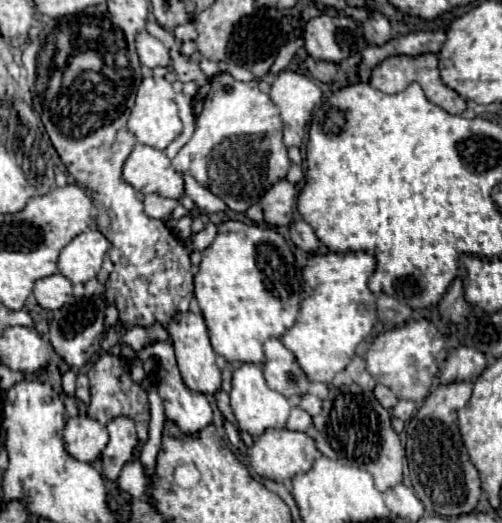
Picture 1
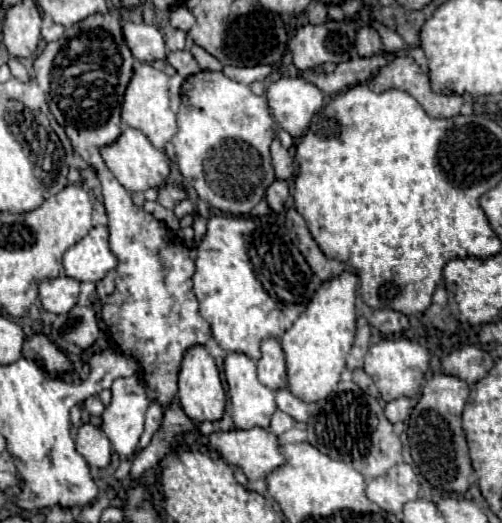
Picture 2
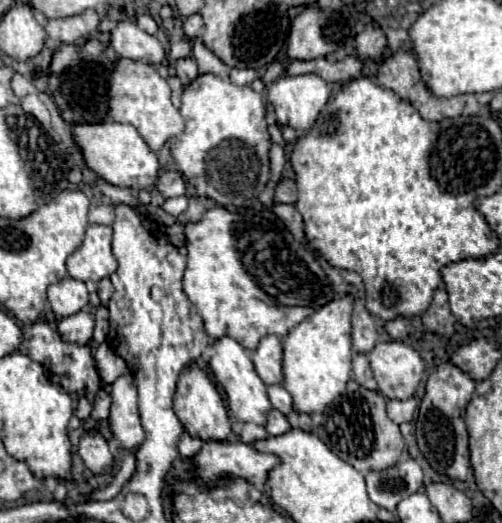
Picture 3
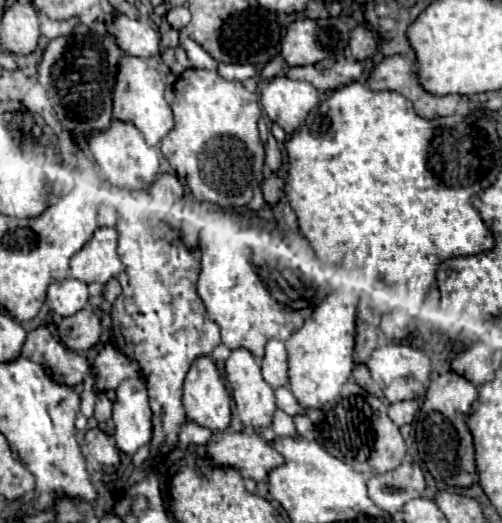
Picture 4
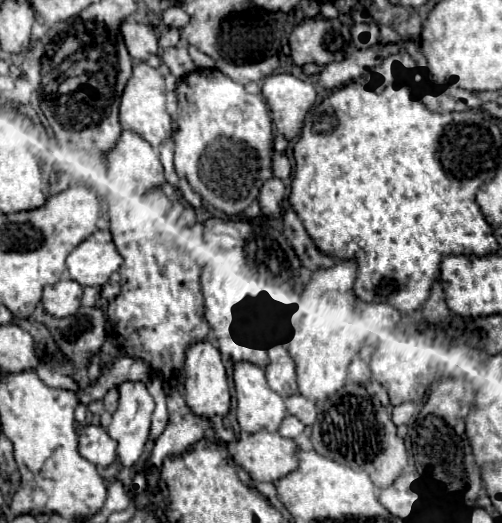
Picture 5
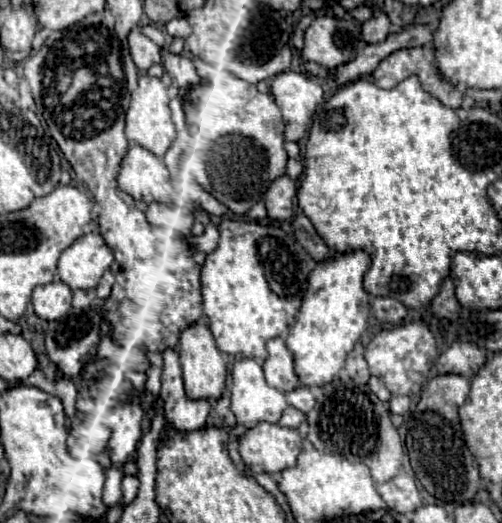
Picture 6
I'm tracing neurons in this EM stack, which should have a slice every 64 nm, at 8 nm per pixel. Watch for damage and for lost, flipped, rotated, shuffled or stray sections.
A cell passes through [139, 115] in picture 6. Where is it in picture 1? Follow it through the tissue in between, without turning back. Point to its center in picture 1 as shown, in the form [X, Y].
[155, 120]

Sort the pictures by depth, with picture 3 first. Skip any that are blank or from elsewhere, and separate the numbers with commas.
3, 4, 2, 5, 6, 1

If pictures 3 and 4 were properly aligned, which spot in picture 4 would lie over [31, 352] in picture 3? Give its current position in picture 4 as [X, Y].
[30, 352]

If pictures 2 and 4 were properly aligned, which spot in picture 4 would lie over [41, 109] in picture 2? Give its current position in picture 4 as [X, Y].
[36, 107]

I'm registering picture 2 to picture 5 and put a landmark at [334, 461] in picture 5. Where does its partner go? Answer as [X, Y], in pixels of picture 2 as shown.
[328, 458]

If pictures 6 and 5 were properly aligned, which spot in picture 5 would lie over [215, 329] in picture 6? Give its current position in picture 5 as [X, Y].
[219, 337]

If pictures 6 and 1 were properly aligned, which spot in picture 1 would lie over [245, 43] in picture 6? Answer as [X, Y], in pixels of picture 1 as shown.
[249, 47]

